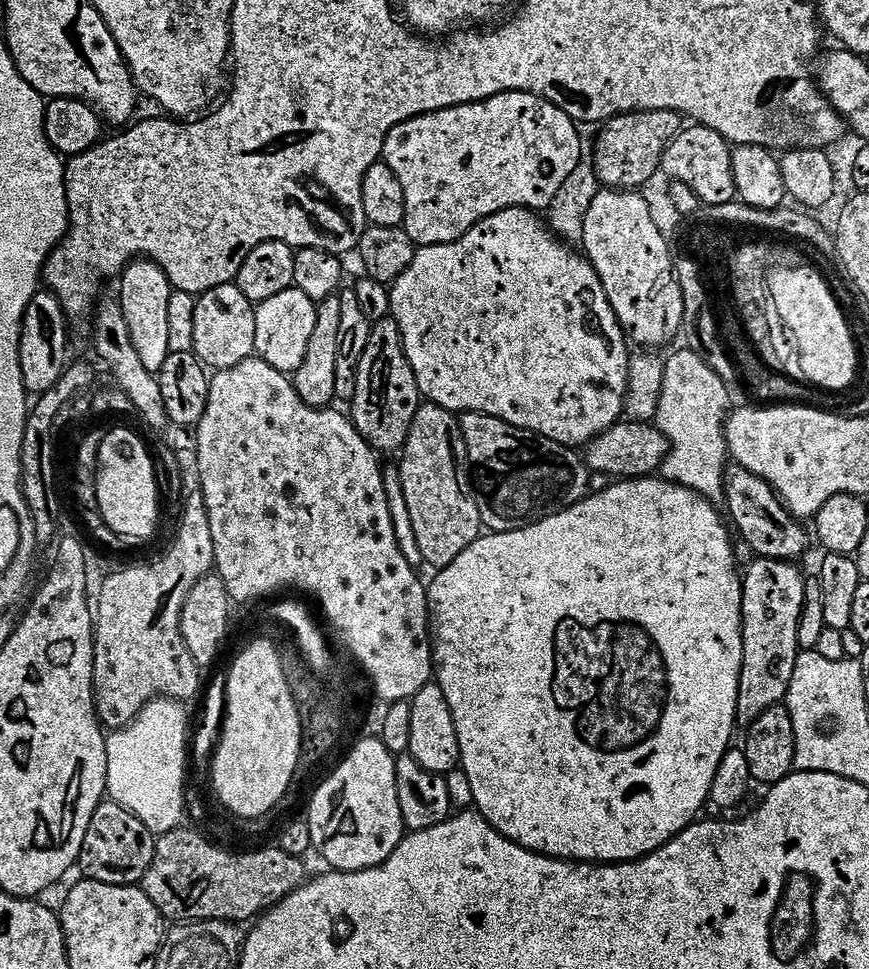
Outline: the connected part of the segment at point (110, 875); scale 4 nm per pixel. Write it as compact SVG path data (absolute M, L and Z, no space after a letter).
M103 802L94 811L82 842L79 867L84 867L89 877L107 884L136 886L152 865L156 853L154 834L130 810L111 802Z

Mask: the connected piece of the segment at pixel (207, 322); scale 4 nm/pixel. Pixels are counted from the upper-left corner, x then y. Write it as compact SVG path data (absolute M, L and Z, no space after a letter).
M239 283L223 284L217 288L211 288L203 293L196 301L196 313L194 314L194 342L195 353L209 369L227 370L237 368L244 360L253 359L256 348L256 336L258 340L258 308L246 293L240 289Z

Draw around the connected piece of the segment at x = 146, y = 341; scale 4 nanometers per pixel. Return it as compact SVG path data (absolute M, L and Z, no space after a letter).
M140 258L128 264L120 280L122 309L134 349L142 358L146 370L159 374L164 369L168 353L172 351L170 346L170 298L174 291L172 284L163 269L147 258Z

